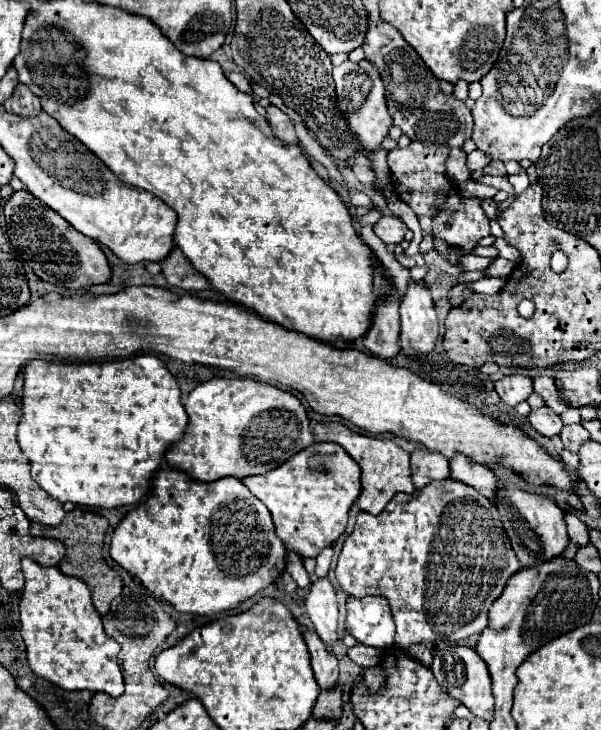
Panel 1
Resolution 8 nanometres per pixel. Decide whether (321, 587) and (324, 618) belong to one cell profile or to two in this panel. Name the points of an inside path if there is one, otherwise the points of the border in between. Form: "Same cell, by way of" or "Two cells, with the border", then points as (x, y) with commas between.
Same cell, by way of (317, 595)

